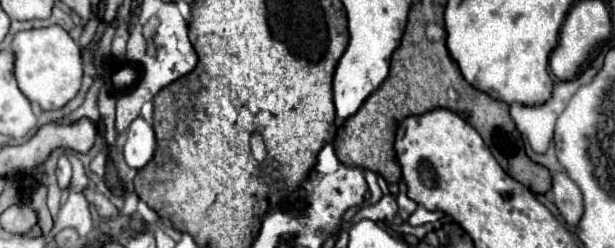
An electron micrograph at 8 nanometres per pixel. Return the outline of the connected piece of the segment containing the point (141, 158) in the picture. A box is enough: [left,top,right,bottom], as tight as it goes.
[123,117,155,169]

